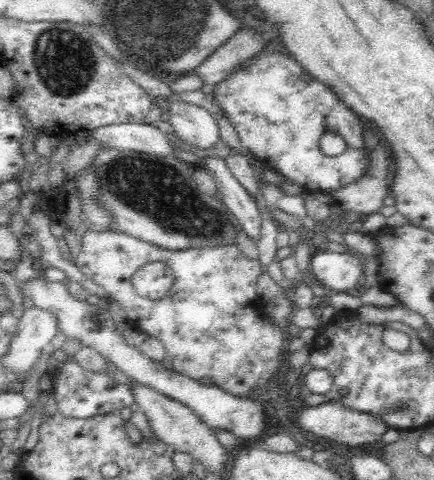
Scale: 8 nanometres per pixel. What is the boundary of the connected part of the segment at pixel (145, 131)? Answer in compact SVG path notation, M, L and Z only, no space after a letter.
M119 123L90 131L86 142L98 141L102 149L142 152L156 156L173 155L169 140L162 130L149 123Z

